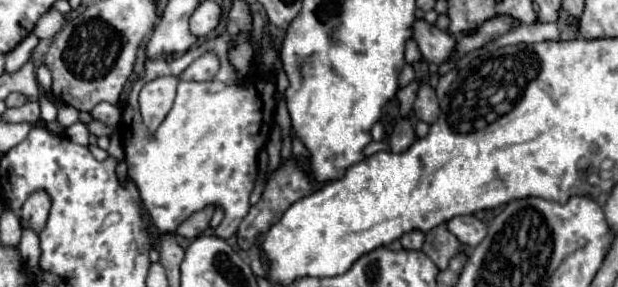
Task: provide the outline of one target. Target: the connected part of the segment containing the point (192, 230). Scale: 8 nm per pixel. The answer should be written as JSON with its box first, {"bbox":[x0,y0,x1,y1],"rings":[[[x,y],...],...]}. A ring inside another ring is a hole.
{"bbox":[177,205,215,239],"rings":[[[207,205],[205,209],[193,213],[189,219],[185,219],[185,221],[177,227],[177,235],[187,237],[187,239],[195,239],[195,237],[199,237],[199,235],[209,227],[213,209],[215,209],[213,205]]]}

